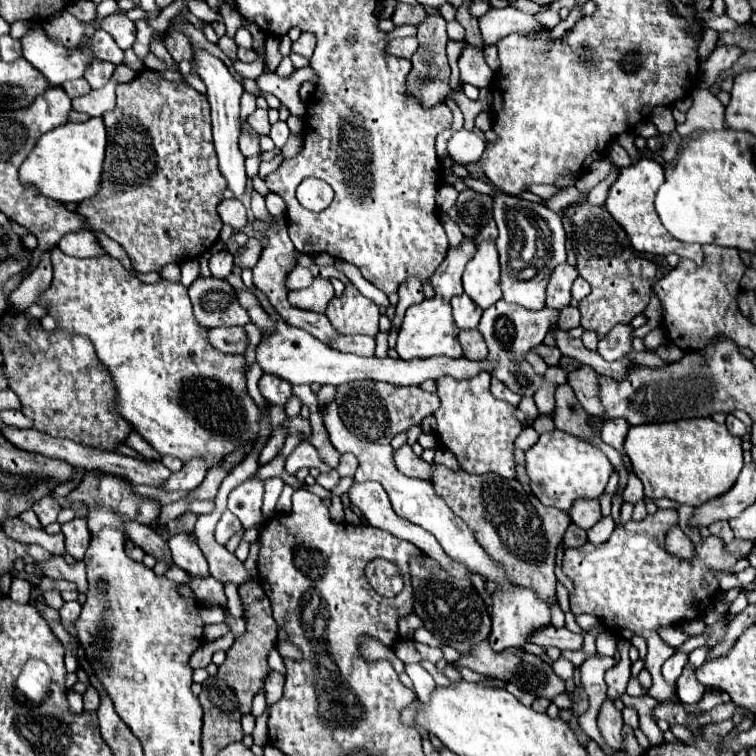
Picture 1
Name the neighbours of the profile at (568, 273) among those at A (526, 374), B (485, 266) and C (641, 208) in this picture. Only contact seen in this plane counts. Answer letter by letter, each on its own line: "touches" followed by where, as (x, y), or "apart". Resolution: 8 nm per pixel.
A: touches (553, 307)
B: apart
C: apart

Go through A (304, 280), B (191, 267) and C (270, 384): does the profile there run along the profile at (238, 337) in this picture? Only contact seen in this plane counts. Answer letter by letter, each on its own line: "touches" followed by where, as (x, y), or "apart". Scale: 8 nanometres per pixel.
A: apart
B: apart
C: apart

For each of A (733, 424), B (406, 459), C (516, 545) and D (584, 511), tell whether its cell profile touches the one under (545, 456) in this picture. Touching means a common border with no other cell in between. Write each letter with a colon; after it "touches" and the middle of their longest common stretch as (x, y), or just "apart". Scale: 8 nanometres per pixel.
A: apart
B: apart
C: touches (546, 505)
D: touches (578, 499)

